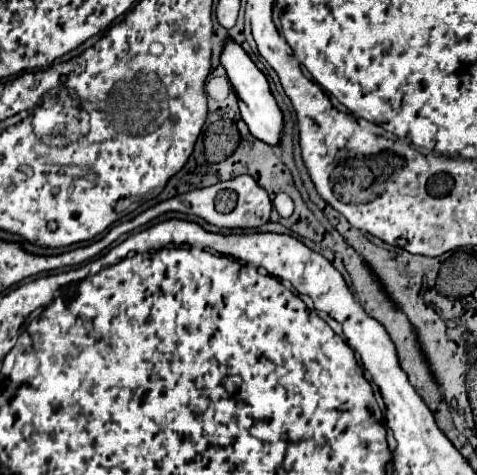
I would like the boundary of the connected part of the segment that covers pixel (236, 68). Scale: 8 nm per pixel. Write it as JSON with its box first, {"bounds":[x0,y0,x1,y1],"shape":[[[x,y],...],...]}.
{"bounds":[221,37,283,145],"shape":[[[227,37],[227,39],[223,41],[221,65],[225,67],[227,77],[229,77],[229,81],[233,83],[233,91],[235,91],[235,95],[237,95],[237,99],[239,99],[239,111],[241,111],[241,117],[243,117],[243,121],[247,123],[249,131],[251,131],[257,139],[261,139],[261,141],[265,141],[265,143],[269,143],[269,145],[277,145],[277,143],[279,143],[279,137],[281,137],[281,129],[283,129],[283,115],[281,115],[281,111],[279,111],[279,105],[277,105],[275,97],[271,95],[267,77],[257,69],[257,65],[255,65],[255,63],[251,61],[251,57],[243,51],[243,47],[241,47],[235,39],[231,39],[231,37]]]}

